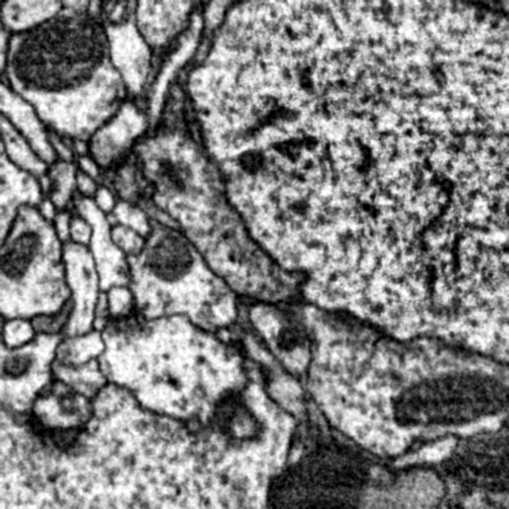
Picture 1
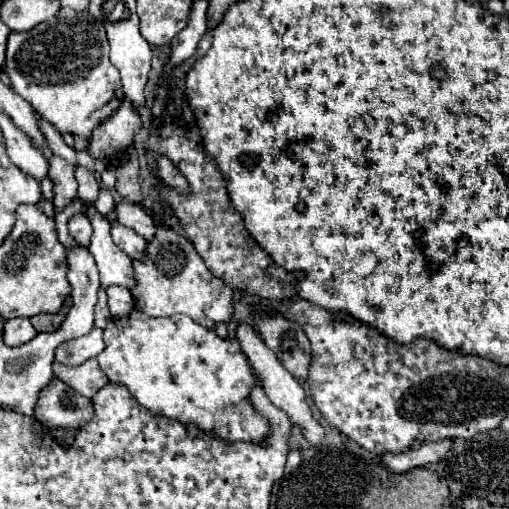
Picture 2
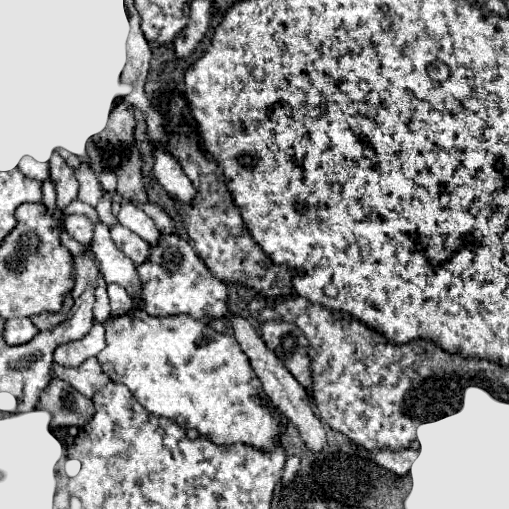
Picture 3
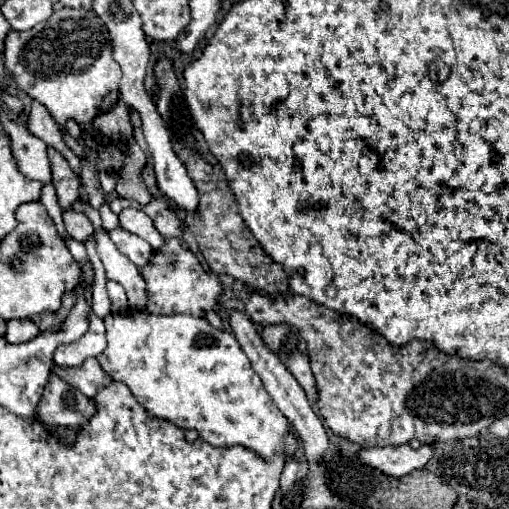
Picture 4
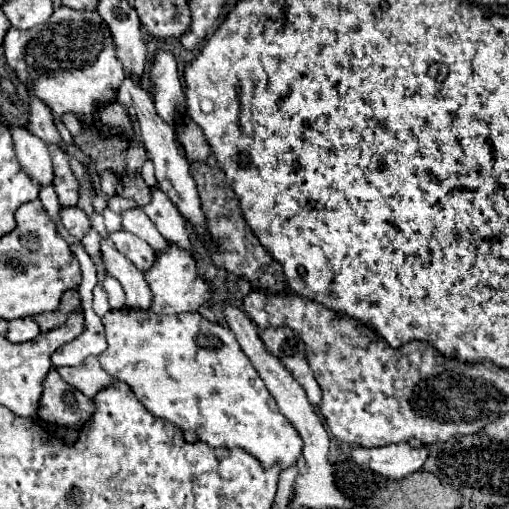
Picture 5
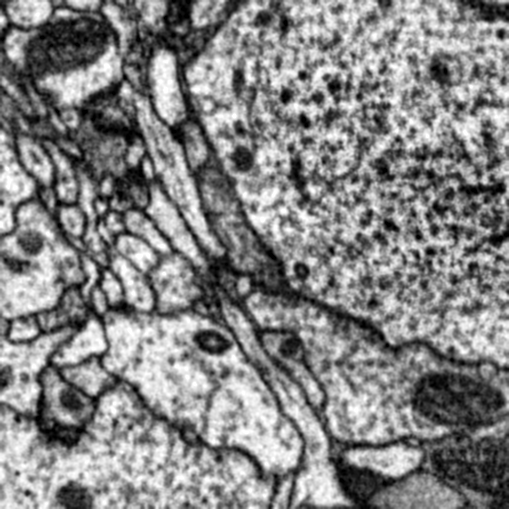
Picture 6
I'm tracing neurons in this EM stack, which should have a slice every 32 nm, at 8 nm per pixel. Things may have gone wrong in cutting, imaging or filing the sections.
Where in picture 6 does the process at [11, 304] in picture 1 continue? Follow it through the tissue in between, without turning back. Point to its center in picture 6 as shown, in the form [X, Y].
[24, 275]

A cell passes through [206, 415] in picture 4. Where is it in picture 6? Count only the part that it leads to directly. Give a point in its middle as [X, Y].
[187, 369]

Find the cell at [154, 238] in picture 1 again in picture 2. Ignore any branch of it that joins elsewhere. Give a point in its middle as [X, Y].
[172, 279]

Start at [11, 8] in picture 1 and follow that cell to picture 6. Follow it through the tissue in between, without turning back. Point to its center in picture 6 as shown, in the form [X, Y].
[25, 11]

